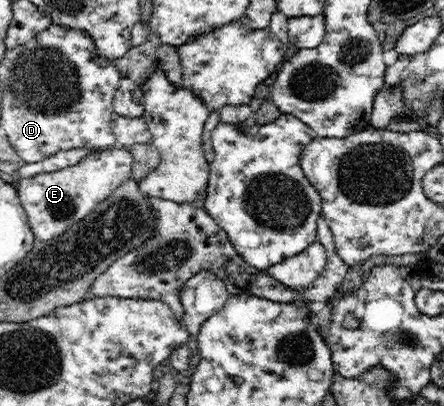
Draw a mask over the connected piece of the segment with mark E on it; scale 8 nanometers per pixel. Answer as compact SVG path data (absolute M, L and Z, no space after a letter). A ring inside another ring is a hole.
M125 147L94 151L75 166L54 173L32 175L18 181L18 197L25 210L35 240L44 242L61 236L75 223L82 221L94 207L109 198L114 190L131 178L133 158Z

